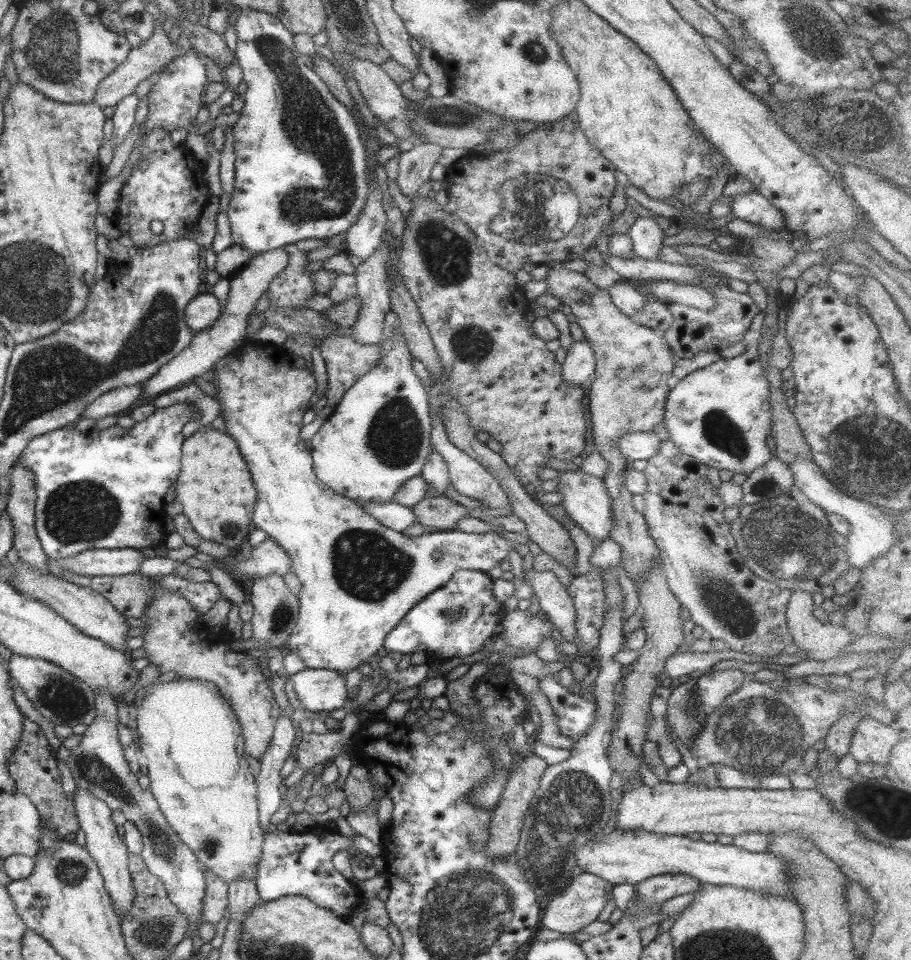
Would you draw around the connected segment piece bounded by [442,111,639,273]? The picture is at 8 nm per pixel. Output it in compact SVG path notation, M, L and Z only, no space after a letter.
M573 111L556 122L537 124L536 130L524 133L519 142L517 142L517 145L513 146L510 150L501 150L493 157L489 155L475 155L474 153L468 154L460 157L449 167L446 167L444 180L447 181L449 202L442 207L448 214L460 219L469 226L476 235L476 238L478 238L479 244L486 249L489 261L510 273L522 269L524 264L548 265L556 262L565 263L566 261L581 259L581 255L584 252L595 248L596 237L602 230L610 231L611 236L616 233L627 233L639 217L632 209L625 209L610 223L613 212L610 211L608 203L610 202L610 197L613 196L614 188L616 188L616 179L614 179L615 169L615 166L608 159L605 159L601 152L589 142L583 130L580 129L577 114Z

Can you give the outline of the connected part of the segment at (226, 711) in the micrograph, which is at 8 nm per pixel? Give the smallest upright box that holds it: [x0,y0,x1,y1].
[135,678,265,885]

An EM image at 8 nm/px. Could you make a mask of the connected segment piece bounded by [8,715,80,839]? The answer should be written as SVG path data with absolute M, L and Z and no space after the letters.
M26 717L23 718L23 732L19 745L12 752L8 761L8 771L15 778L18 790L27 795L39 810L40 821L50 823L58 838L64 839L68 834L80 833L78 818L74 808L73 795L66 796L62 788L62 776L58 770L58 760L54 749L38 724Z

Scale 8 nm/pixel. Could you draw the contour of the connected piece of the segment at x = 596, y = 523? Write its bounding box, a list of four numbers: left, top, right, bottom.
[554,471,613,543]

